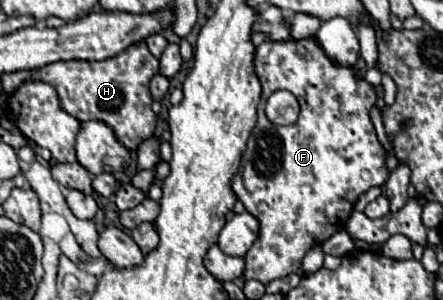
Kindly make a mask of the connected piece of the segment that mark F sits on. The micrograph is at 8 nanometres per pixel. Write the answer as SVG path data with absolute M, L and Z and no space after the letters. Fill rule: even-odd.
M314 36L260 44L254 54L254 74L262 84L258 122L250 134L246 152L242 156L242 168L232 178L232 190L236 198L246 206L246 210L260 222L260 236L244 256L244 278L254 278L262 284L270 284L276 278L298 272L304 254L312 246L318 246L338 230L344 230L358 196L372 186L382 186L388 178L388 168L386 150L378 142L370 120L370 110L372 106L376 106L376 92L372 84L364 78L358 78L356 68L336 64L320 48ZM276 90L288 90L298 98L300 116L296 124L276 126L266 118L266 100Z

